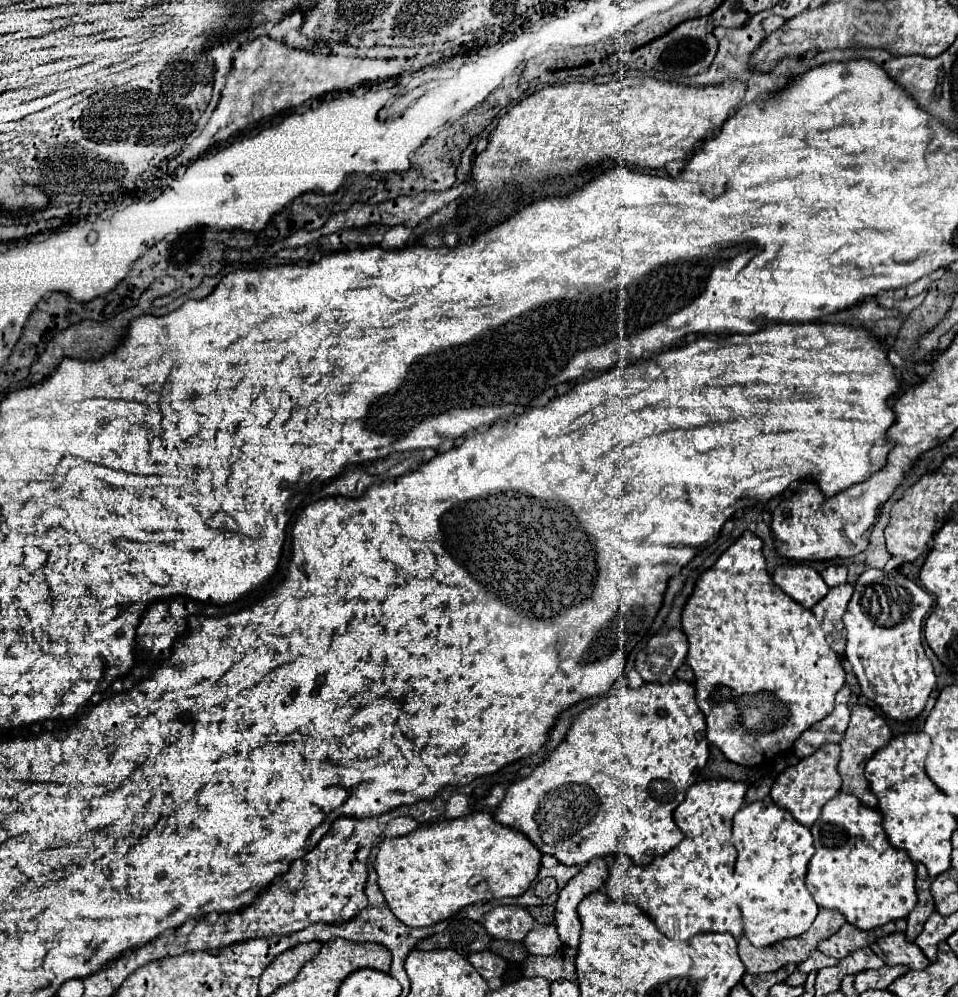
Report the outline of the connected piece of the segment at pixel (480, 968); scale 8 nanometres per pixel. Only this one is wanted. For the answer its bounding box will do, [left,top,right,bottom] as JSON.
[468,951,506,981]

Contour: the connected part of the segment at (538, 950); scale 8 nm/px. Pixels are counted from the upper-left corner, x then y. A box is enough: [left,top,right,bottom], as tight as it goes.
[524,925,562,955]

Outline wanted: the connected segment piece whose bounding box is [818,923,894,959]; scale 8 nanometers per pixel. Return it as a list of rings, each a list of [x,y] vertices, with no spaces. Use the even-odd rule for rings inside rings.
[[[850,923],[842,925],[840,931],[836,931],[832,937],[824,939],[820,945],[818,945],[818,951],[822,951],[824,955],[830,955],[830,957],[836,957],[836,959],[842,959],[846,955],[850,955],[852,951],[860,949],[860,947],[868,947],[872,945],[874,941],[878,941],[880,937],[884,935],[890,935],[894,933],[894,923],[886,923],[882,927],[876,927],[876,929],[870,929],[870,931],[862,931]]]

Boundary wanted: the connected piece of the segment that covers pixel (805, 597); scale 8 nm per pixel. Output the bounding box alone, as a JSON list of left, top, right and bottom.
[772,563,828,609]

